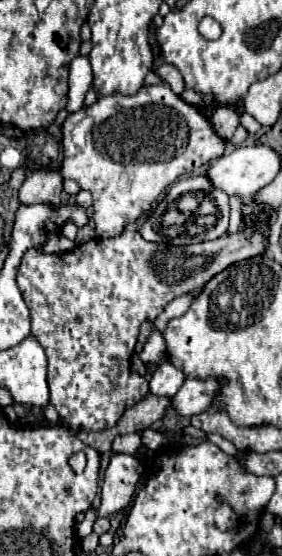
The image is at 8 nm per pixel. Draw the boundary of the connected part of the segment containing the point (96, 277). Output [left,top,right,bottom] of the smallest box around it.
[16,226,266,430]

